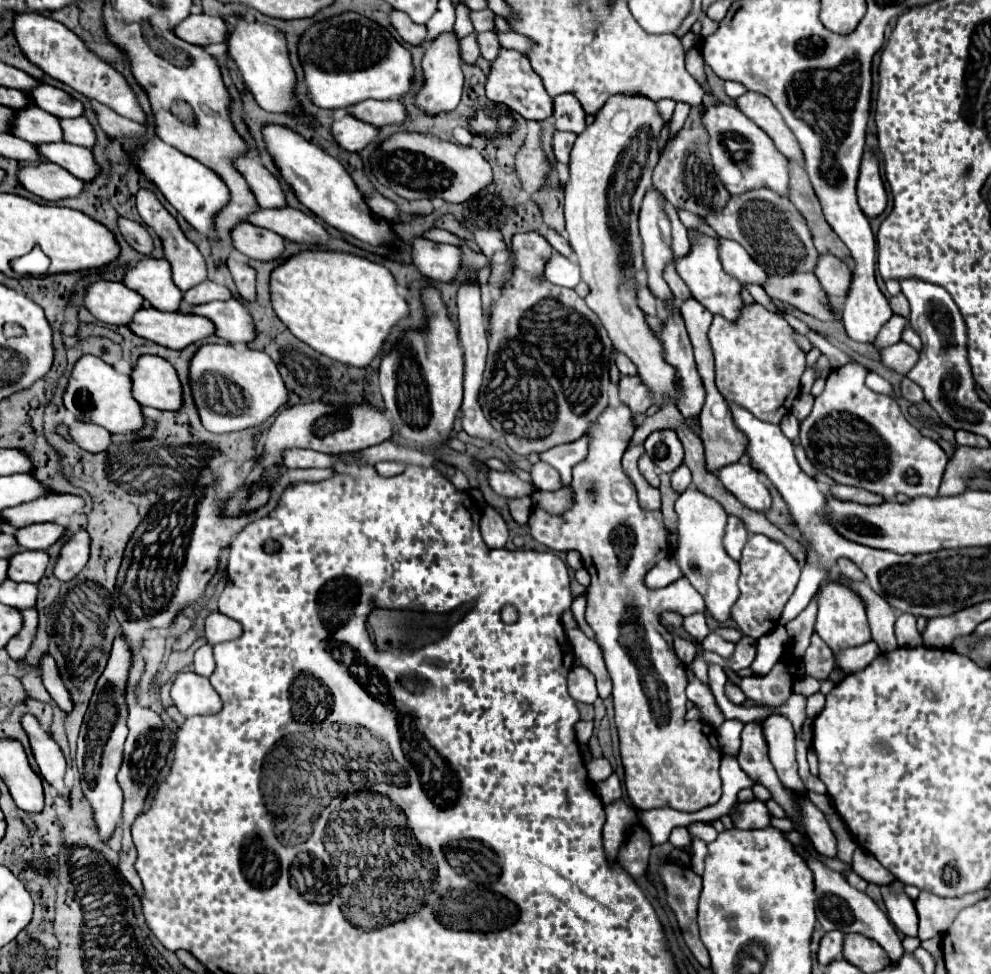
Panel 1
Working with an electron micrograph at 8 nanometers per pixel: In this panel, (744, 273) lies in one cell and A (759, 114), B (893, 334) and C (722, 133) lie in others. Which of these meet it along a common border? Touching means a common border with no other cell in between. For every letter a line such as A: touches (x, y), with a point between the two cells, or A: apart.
A: apart
B: apart
C: apart

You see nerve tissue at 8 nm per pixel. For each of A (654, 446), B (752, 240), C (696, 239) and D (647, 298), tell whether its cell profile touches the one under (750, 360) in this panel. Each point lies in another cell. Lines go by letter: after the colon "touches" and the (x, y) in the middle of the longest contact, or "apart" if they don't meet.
A: apart
B: apart
C: touches (727, 319)
D: apart

